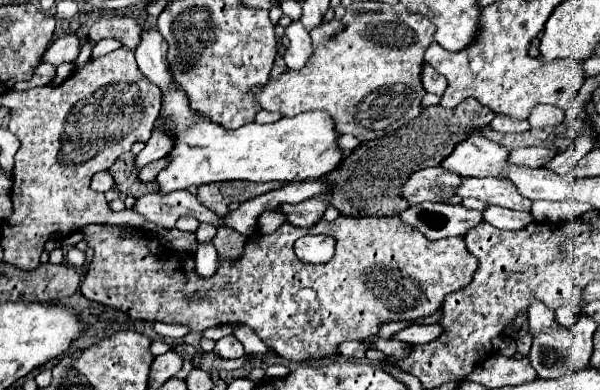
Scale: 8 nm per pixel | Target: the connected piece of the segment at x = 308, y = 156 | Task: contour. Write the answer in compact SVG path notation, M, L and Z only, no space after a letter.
M143 29L139 49L135 49L137 65L143 75L155 83L163 93L163 125L175 133L175 147L171 163L159 175L161 195L187 189L191 185L205 185L215 181L307 181L321 179L343 163L347 157L339 145L339 131L329 113L307 111L295 117L281 117L277 123L259 125L249 123L239 129L223 129L189 109L189 101L181 89L175 89L171 69L167 65L167 41L157 29Z

